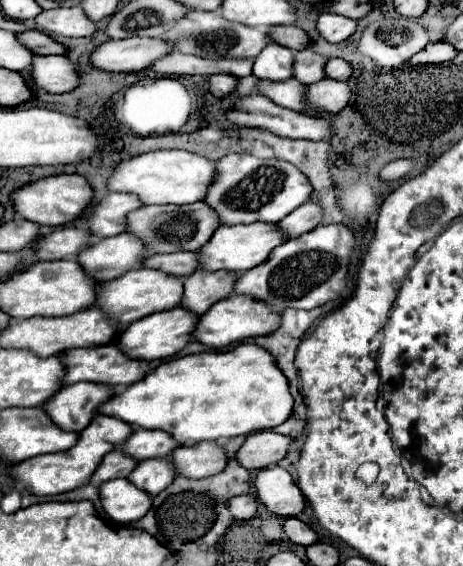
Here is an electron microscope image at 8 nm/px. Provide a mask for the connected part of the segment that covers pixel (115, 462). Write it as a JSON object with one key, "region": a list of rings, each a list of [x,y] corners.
{"region":[[[113,449],[109,455],[105,455],[103,463],[99,463],[97,471],[91,475],[91,483],[93,485],[101,485],[107,479],[117,479],[117,477],[127,477],[129,471],[133,471],[133,467],[137,465],[135,459],[127,457],[125,453]]]}

